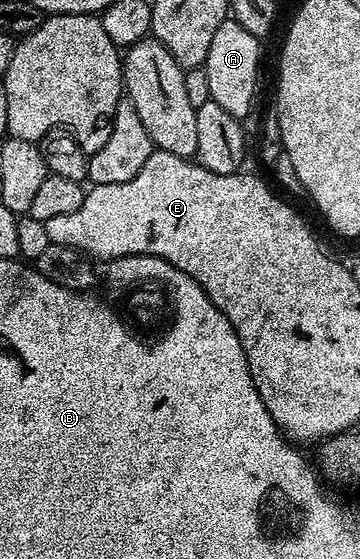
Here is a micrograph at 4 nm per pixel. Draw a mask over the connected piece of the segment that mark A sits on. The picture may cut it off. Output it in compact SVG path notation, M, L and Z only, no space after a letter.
M234 18L221 22L221 26L217 26L217 31L213 34L213 42L209 42L205 67L211 100L217 102L217 106L229 110L229 114L240 118L246 118L255 104L255 87L259 84L259 44L261 44L260 37L249 34L249 30L245 30L245 26L241 26Z

